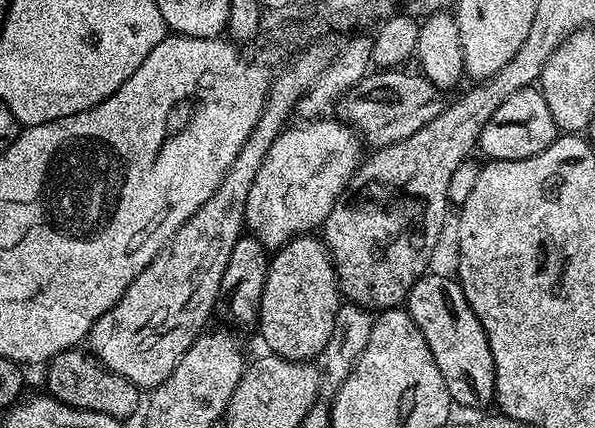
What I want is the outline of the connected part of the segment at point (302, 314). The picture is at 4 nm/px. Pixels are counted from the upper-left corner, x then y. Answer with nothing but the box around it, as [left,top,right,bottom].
[259,236,343,362]

